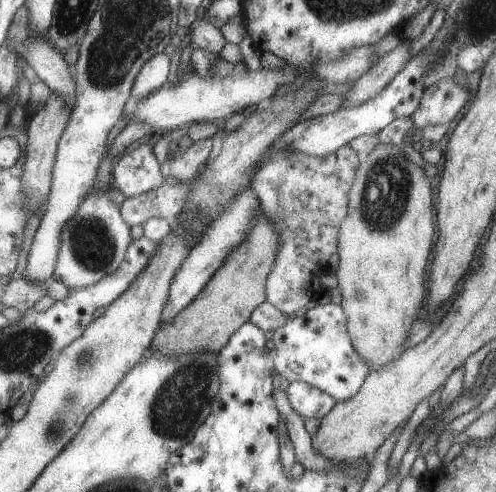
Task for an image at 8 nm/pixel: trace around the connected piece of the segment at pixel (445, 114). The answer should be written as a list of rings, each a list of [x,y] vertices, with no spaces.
[[[448,78],[424,88],[418,107],[410,114],[412,130],[451,122],[455,114],[463,112],[467,106],[465,86],[455,84],[453,78]]]

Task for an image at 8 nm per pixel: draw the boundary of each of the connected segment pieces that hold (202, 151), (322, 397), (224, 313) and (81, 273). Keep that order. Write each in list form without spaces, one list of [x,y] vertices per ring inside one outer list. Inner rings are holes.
[[[209,137],[191,143],[191,146],[185,150],[173,147],[168,158],[160,165],[164,180],[168,176],[178,181],[190,179],[214,153],[215,146],[216,141]]]
[[[291,381],[285,392],[290,407],[303,419],[324,417],[336,403],[334,398],[303,381]]]
[[[259,210],[240,245],[228,253],[223,264],[211,275],[197,296],[179,310],[170,323],[155,329],[148,348],[166,357],[178,357],[199,348],[217,354],[227,339],[249,320],[255,306],[265,300],[264,286],[275,249],[274,225]]]
[[[91,188],[74,215],[63,225],[51,281],[61,282],[67,289],[86,287],[112,273],[123,262],[126,248],[132,241],[130,228],[121,218],[120,206],[111,201],[110,191],[93,191]]]

